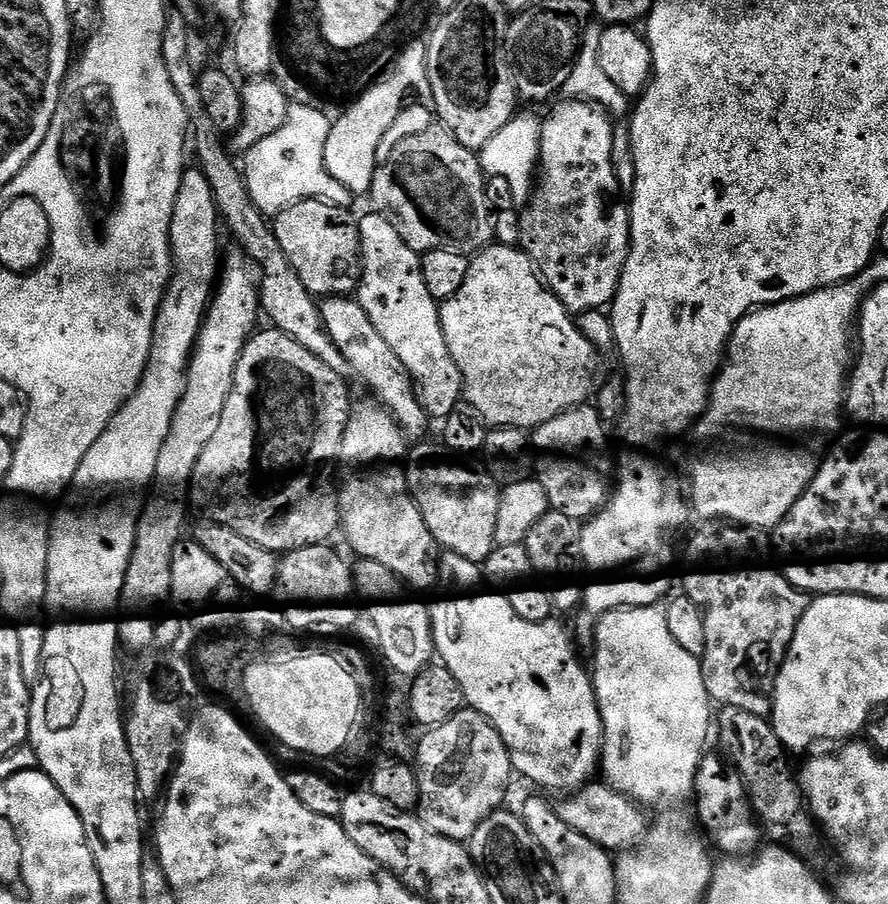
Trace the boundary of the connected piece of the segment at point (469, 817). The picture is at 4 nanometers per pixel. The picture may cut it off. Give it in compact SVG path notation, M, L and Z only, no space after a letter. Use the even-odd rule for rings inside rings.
M462 710L450 722L437 728L427 729L419 737L414 757L414 769L420 803L418 817L431 832L442 838L466 842L478 830L478 822L485 820L490 814L501 811L505 807L504 799L508 796L508 783L514 777L512 759L508 747L502 742L498 730L485 716L471 710Z

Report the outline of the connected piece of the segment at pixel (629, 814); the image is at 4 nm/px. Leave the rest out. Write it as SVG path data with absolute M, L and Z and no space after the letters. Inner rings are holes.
M589 782L579 792L561 799L564 801L554 808L558 818L566 822L570 830L578 830L582 838L590 838L590 842L594 842L609 854L619 854L635 848L648 835L650 819L644 813L647 811L635 800L613 791L607 784L595 783Z

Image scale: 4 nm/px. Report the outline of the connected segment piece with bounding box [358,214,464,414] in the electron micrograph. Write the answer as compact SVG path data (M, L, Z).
M383 214L360 216L360 282L358 299L374 322L374 330L390 342L390 350L402 358L402 366L416 384L418 402L429 414L443 414L461 403L464 379L446 346L440 325L438 301L426 290L420 256L394 230Z

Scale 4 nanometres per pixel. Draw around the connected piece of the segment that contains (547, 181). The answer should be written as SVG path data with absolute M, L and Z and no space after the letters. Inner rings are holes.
M564 98L561 101L561 104L548 117L543 117L540 125L538 179L535 181L532 195L528 197L527 204L523 205L520 212L519 247L536 265L536 271L539 272L540 279L564 303L564 307L573 314L579 314L590 308L603 309L605 306L611 305L612 301L616 299L616 291L620 285L620 275L628 257L628 243L632 240L632 222L629 205L626 203L625 197L624 200L620 197L620 180L616 177L616 164L612 161L612 151L616 148L616 136L612 133L613 117L603 108L590 104L586 100Z

